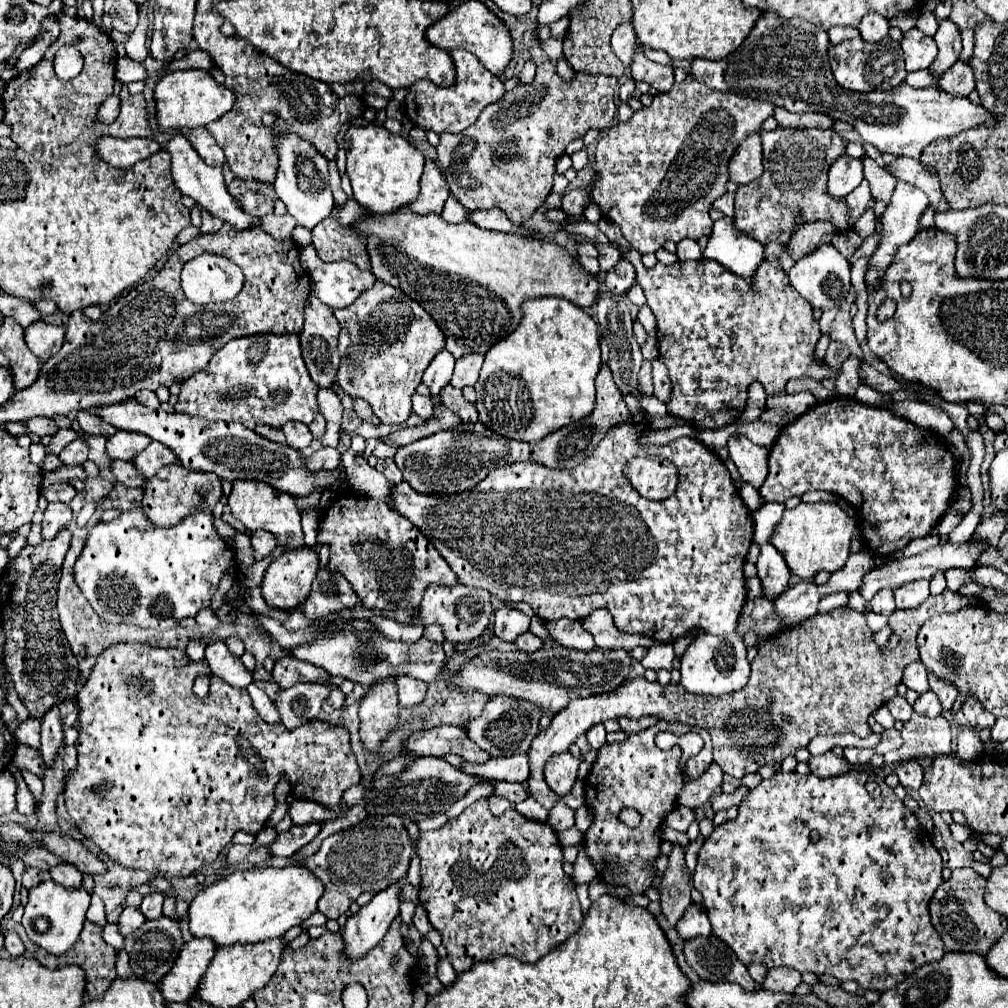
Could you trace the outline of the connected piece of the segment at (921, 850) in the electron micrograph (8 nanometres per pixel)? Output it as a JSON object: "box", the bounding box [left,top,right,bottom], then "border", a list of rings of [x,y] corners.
{"box":[694,770,944,992],"border":[[[776,770],[776,774],[768,780],[762,780],[756,788],[752,788],[746,798],[738,806],[738,816],[730,822],[724,822],[718,826],[704,842],[698,854],[698,864],[694,872],[694,888],[702,894],[702,906],[704,912],[710,918],[712,934],[720,936],[738,956],[740,962],[760,962],[768,968],[788,966],[796,968],[798,972],[812,972],[812,974],[828,974],[838,980],[856,980],[862,990],[876,990],[884,992],[888,988],[894,988],[902,980],[906,980],[916,968],[928,962],[938,962],[944,956],[944,944],[940,940],[940,934],[932,928],[928,904],[936,892],[936,888],[942,884],[942,858],[936,846],[932,844],[928,832],[920,826],[916,816],[904,806],[902,800],[896,798],[894,790],[886,786],[882,776],[874,776],[882,788],[882,794],[878,798],[872,798],[864,784],[868,782],[868,772],[856,772],[850,770],[840,776],[832,778],[816,778],[812,774],[800,776],[796,772],[782,772]]]}

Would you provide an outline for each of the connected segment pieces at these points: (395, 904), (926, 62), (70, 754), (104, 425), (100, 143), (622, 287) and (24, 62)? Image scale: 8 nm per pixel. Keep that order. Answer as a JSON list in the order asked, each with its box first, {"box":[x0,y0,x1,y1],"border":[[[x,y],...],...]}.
[{"box":[342,882,402,960],"border":[[[396,882],[374,894],[370,904],[360,908],[358,914],[352,914],[342,930],[346,954],[350,960],[364,956],[372,950],[388,932],[392,920],[400,912],[402,904],[402,884]]]},{"box":[900,28,936,72],"border":[[[918,28],[904,32],[900,46],[904,52],[904,62],[908,72],[928,68],[936,58],[936,42],[930,36],[922,34]]]},{"box":[64,746,76,774],"border":[[[64,746],[64,774],[68,774],[72,768],[76,768],[76,750],[74,746]]]},{"box":[76,412,116,438],"border":[[[78,412],[76,414],[76,420],[80,424],[80,430],[84,434],[94,434],[94,436],[104,436],[104,438],[110,438],[116,434],[116,428],[112,428],[112,424],[100,420],[94,412]]]},{"box":[94,136,160,168],"border":[[[100,136],[94,146],[96,154],[114,168],[132,168],[138,160],[144,160],[160,150],[160,144],[150,138],[112,138]]]},{"box":[604,258,636,296],"border":[[[620,258],[618,264],[606,272],[606,278],[604,278],[604,286],[614,294],[614,296],[624,296],[636,282],[636,270],[634,266]]]},{"box":[16,40,48,72],"border":[[[43,40],[32,42],[32,44],[20,54],[18,64],[16,64],[16,70],[18,70],[18,72],[26,72],[28,68],[36,66],[36,64],[42,60],[42,56],[44,56],[47,48],[48,44]]]}]

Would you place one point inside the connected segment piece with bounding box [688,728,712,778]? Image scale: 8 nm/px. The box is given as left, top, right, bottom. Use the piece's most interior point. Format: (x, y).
(697, 764)

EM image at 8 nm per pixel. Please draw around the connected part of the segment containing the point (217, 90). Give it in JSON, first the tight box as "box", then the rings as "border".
{"box":[154,70,234,130],"border":[[[180,70],[168,72],[154,88],[154,102],[156,102],[156,122],[158,130],[182,130],[182,128],[196,128],[206,126],[208,122],[218,120],[228,112],[234,104],[234,92],[226,86],[218,84],[206,70]]]}

